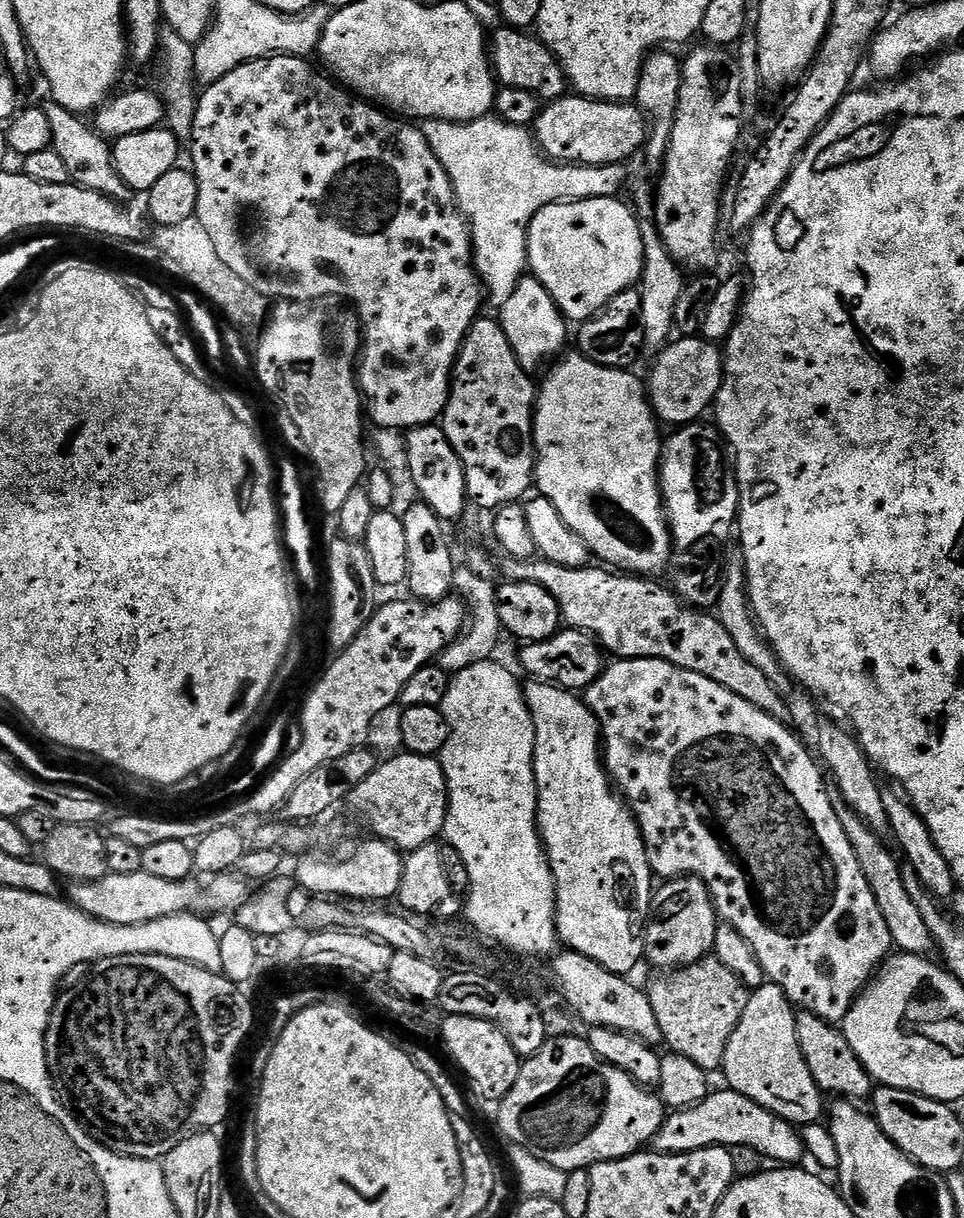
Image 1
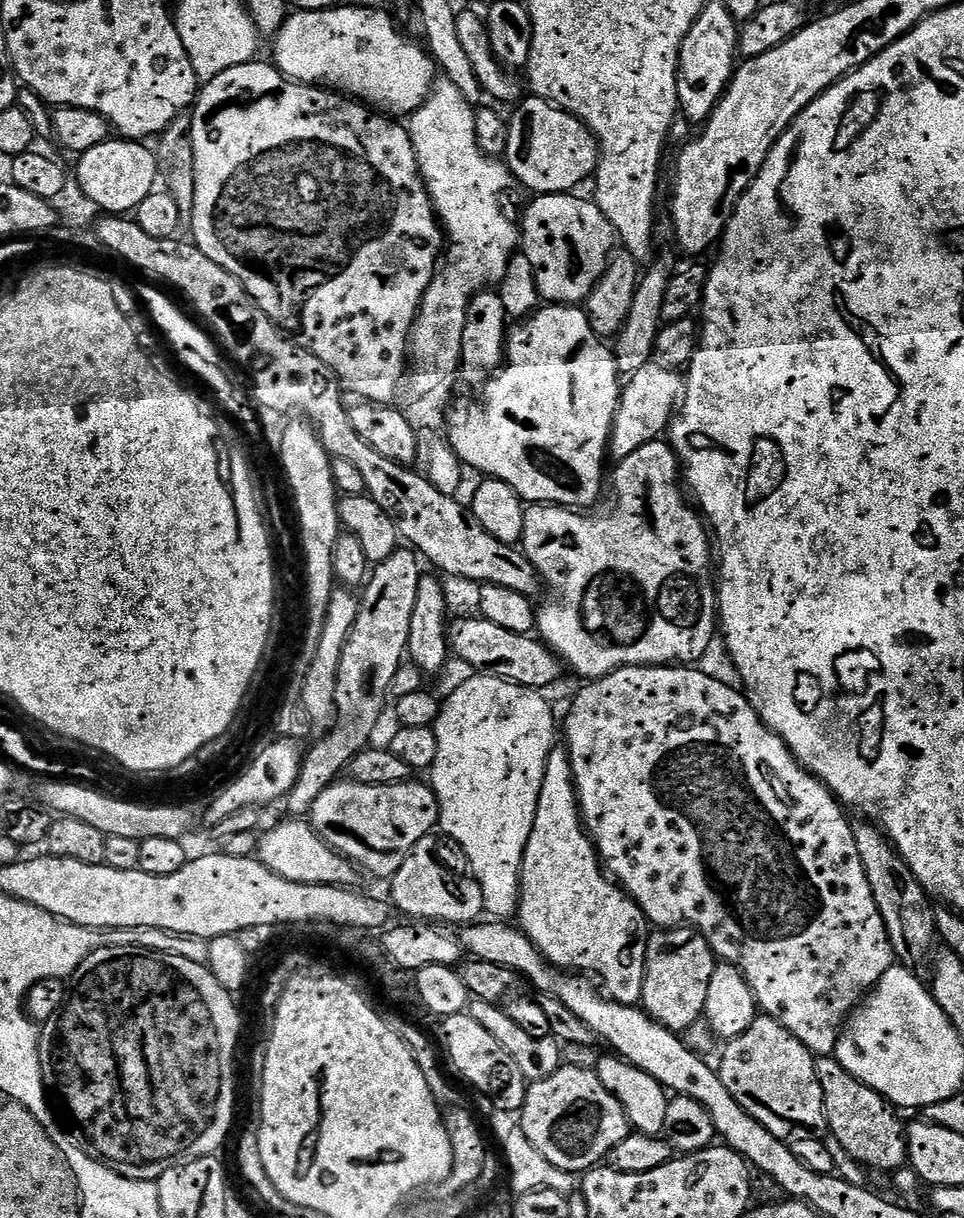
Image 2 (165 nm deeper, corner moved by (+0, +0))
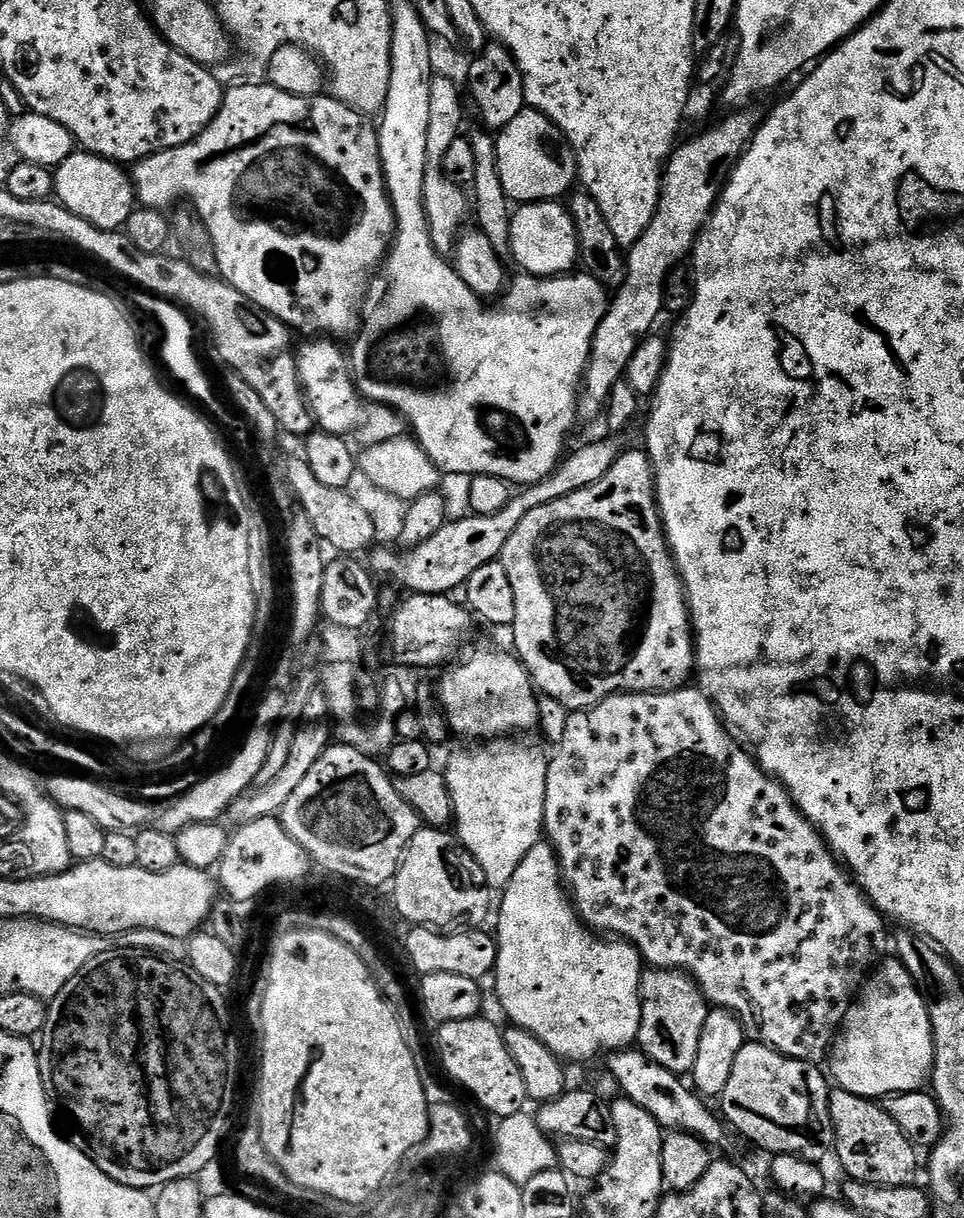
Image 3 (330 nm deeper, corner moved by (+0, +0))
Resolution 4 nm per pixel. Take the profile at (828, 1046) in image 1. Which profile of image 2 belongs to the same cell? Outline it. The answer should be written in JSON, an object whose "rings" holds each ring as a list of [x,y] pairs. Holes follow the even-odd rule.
{"rings":[[[835,1055],[819,1057],[816,1062],[816,1073],[818,1074],[818,1086],[822,1086],[828,1132],[840,1143],[839,1151],[841,1153],[844,1151],[850,1159],[857,1160],[858,1163],[865,1164],[868,1168],[877,1168],[878,1171],[888,1172],[888,1174],[905,1167],[908,1158],[908,1138],[905,1121],[900,1121],[901,1113],[889,1104],[882,1094],[878,1094],[873,1088],[866,1086],[858,1078],[854,1078],[854,1074],[847,1072],[836,1060]]]}

